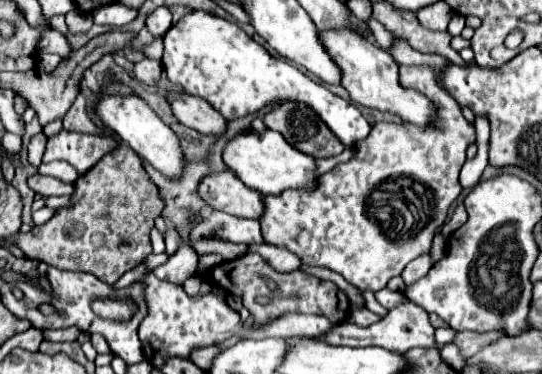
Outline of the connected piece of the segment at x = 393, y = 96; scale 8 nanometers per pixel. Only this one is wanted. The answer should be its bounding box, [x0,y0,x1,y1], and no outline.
[320,29,438,127]

